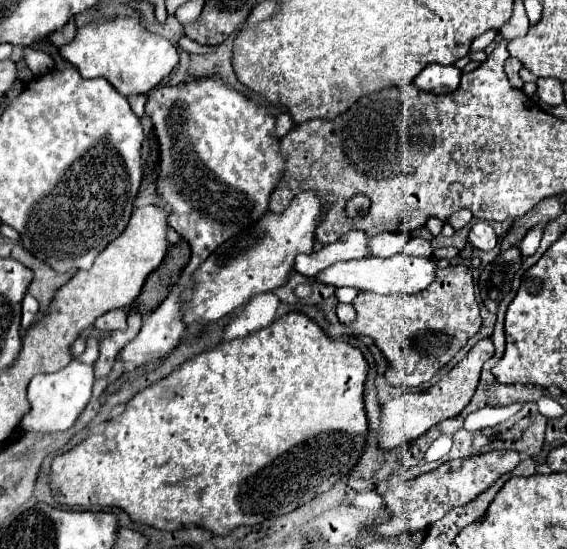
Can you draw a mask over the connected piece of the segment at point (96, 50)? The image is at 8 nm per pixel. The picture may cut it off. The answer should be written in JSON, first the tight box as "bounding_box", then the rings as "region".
{"bounding_box":[59,17,177,97],"region":[[[103,17],[77,29],[75,39],[59,49],[61,57],[75,65],[83,77],[105,77],[125,97],[149,93],[177,65],[177,49],[161,35],[147,31],[133,17]]]}

